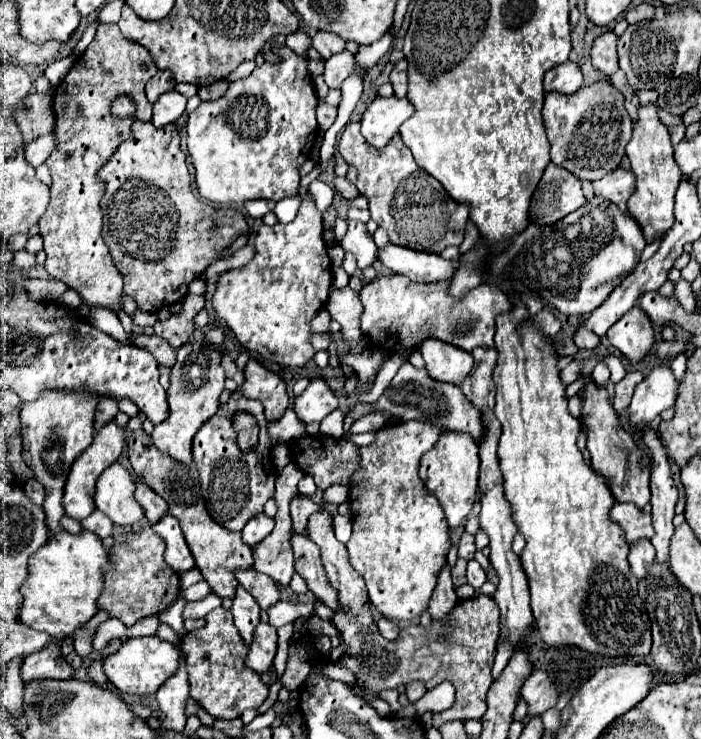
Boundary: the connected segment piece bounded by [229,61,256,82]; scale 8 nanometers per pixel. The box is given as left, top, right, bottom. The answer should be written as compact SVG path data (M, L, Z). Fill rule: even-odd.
M247 61L242 63L233 73L229 75L229 80L231 82L236 81L238 79L242 79L248 77L256 67L256 63L254 61Z

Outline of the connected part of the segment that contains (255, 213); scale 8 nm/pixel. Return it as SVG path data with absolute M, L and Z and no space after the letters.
M263 199L261 201L245 201L245 211L253 219L261 219L265 213L273 211L273 207L275 207L273 201L263 201Z

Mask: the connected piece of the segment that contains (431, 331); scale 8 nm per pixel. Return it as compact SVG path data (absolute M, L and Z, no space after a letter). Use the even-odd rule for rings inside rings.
M383 275L373 279L359 293L365 307L361 317L363 334L371 344L374 343L374 348L384 349L382 351L389 355L399 353L406 360L425 339L439 339L463 351L471 351L479 345L493 347L495 317L511 309L509 297L499 285L483 283L463 299L455 299L449 295L449 285L451 279L413 283L403 275Z

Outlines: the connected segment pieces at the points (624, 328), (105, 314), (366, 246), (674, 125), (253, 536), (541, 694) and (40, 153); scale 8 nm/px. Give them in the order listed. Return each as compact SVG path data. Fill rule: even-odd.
M637 307L625 313L607 331L607 339L615 349L619 349L633 363L645 359L651 353L655 343L651 321L647 313L643 313L643 309L637 309Z
M97 307L97 309L91 309L91 319L93 319L93 325L101 331L105 331L107 335L111 335L113 339L117 339L119 343L131 343L129 335L123 331L117 315L109 309L103 309L103 307Z
M349 221L349 231L341 241L341 245L345 251L357 257L357 263L361 269L371 267L377 261L377 245L373 241L373 235L367 231L365 223Z
M659 109L659 117L661 117L661 123L669 129L673 145L677 145L685 137L685 125L683 125L681 117L679 115L671 115L671 113L665 113L663 109Z
M261 513L261 515L253 517L253 521L249 521L245 525L245 529L241 531L241 535L243 535L243 541L253 547L259 541L263 541L271 533L271 529L273 529L273 519L267 517L265 513Z
M537 669L525 681L521 695L523 695L523 701L529 707L529 715L543 713L543 711L555 707L557 699L559 699L559 693L553 687L553 683L549 681L549 677L543 671L537 671Z
M47 133L45 137L37 137L37 141L29 143L25 147L25 159L29 165L39 167L45 157L49 157L49 151L53 151L53 133Z

